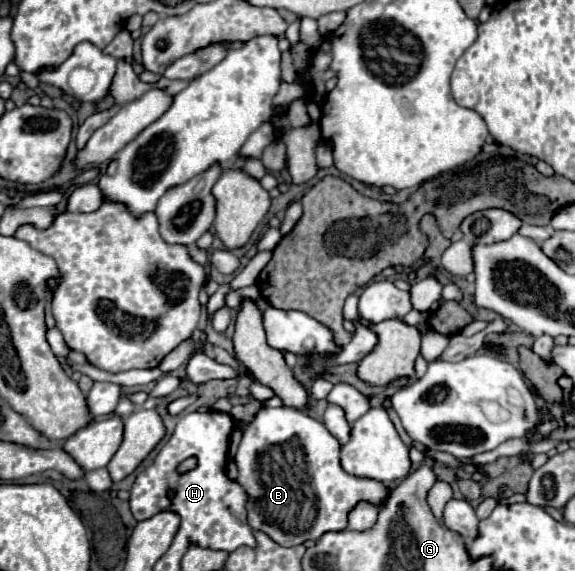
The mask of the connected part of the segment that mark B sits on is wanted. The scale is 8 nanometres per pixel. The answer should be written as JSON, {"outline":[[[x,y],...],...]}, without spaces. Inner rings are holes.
{"outline":[[[260,409],[254,417],[254,421],[244,429],[242,441],[238,445],[238,451],[234,455],[234,461],[238,465],[238,483],[248,491],[248,523],[252,529],[260,529],[266,535],[270,535],[278,545],[282,547],[294,547],[308,539],[318,539],[326,531],[340,531],[346,529],[348,511],[358,501],[368,501],[372,505],[380,505],[382,499],[388,495],[388,489],[382,483],[376,483],[372,479],[360,479],[354,475],[348,475],[340,465],[340,443],[328,433],[328,429],[308,417],[304,411],[298,409]],[[290,441],[300,443],[300,457],[260,457],[264,451],[284,445]]]}

